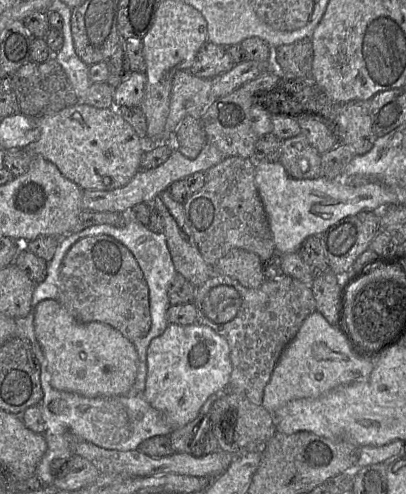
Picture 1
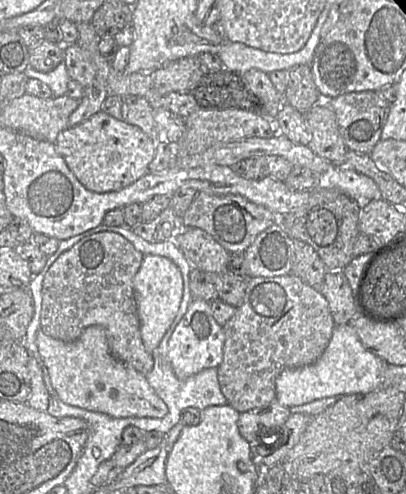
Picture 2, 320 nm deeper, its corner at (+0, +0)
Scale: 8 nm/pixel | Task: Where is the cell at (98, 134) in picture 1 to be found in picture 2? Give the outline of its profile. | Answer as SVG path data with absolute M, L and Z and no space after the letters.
M103 111L59 133L55 145L57 152L63 157L75 177L87 190L94 193L120 191L143 178L150 172L149 166L157 150L157 141L146 135L139 127L117 120Z

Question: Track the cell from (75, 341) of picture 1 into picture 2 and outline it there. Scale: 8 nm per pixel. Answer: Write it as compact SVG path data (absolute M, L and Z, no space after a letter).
M101 326L88 327L73 342L54 339L39 330L36 343L51 384L65 404L114 418L163 418L167 414L167 405L157 396L146 377L111 354L106 332Z

